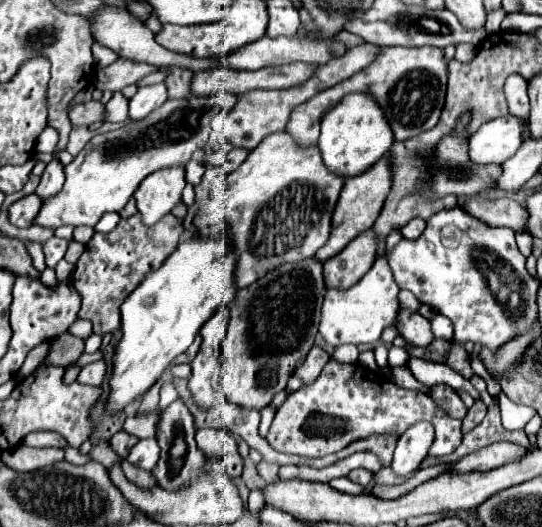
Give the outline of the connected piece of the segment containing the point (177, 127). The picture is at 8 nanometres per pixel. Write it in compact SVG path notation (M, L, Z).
M214 94L214 96L200 96L200 98L190 96L190 98L178 98L178 100L168 98L158 110L154 110L150 116L146 116L146 120L140 120L134 124L128 122L120 130L94 136L94 140L90 140L90 144L86 144L86 148L74 158L74 162L64 168L66 182L54 198L50 198L48 202L42 204L42 208L36 216L36 224L48 226L48 228L58 228L62 224L96 226L96 222L102 218L104 212L120 212L146 176L150 176L156 170L162 170L162 168L186 166L186 162L192 158L192 154L196 150L204 148L204 144L208 142L212 116L230 112L234 108L236 100L238 100L236 94Z

